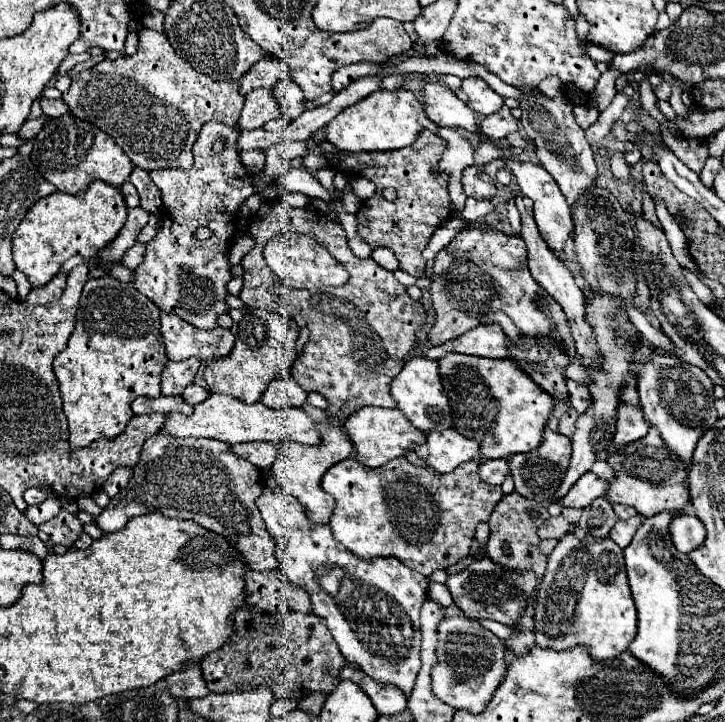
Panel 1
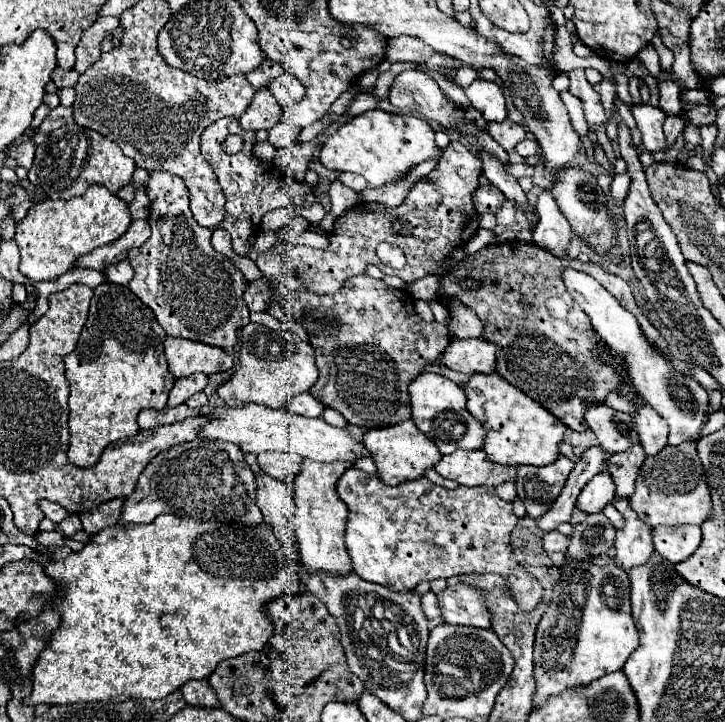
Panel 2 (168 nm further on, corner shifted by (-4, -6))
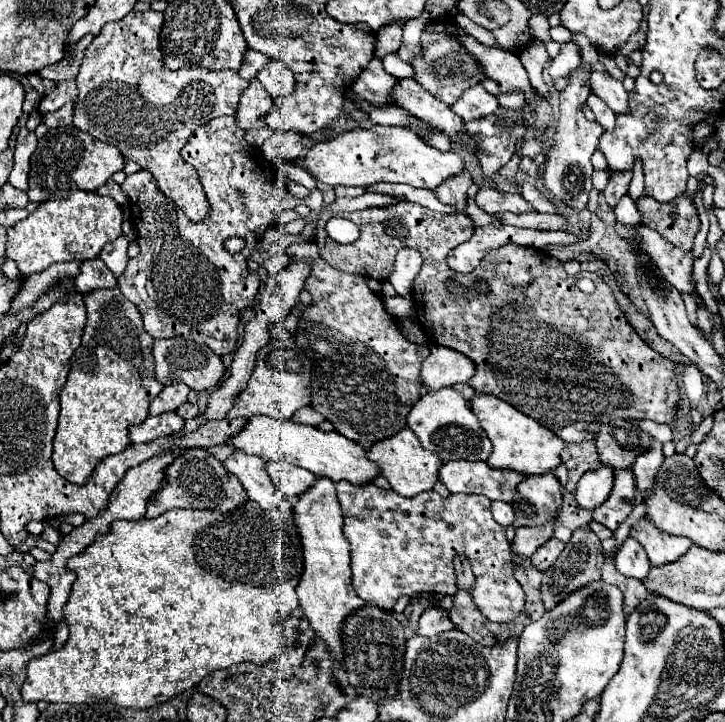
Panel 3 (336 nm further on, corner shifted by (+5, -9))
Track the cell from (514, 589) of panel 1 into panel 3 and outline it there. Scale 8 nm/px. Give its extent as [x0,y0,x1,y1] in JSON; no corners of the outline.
[418,607,454,637]

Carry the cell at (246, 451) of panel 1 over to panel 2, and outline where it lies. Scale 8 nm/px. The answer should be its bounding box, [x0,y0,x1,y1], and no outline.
[257,452,303,482]

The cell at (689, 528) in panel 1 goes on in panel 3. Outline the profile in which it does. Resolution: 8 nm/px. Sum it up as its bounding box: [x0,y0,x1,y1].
[630,517,692,565]

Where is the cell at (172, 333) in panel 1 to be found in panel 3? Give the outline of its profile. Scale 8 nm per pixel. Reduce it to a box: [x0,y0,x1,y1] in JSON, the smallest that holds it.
[152,339,226,391]

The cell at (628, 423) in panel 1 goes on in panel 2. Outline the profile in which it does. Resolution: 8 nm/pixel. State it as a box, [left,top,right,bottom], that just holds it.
[607,442,645,496]

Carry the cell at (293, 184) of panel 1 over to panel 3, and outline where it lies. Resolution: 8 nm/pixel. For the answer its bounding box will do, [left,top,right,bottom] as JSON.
[272,159,316,189]

